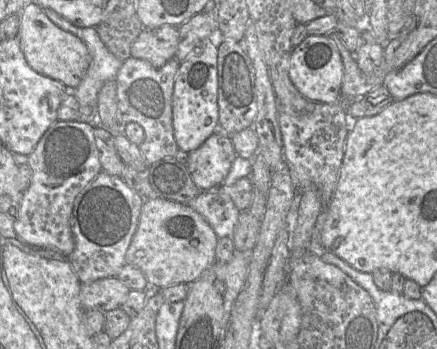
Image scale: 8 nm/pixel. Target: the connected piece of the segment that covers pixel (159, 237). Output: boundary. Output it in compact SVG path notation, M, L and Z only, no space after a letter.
M146 199L125 259L144 273L152 288L191 284L216 262L218 239L206 219L188 204Z

